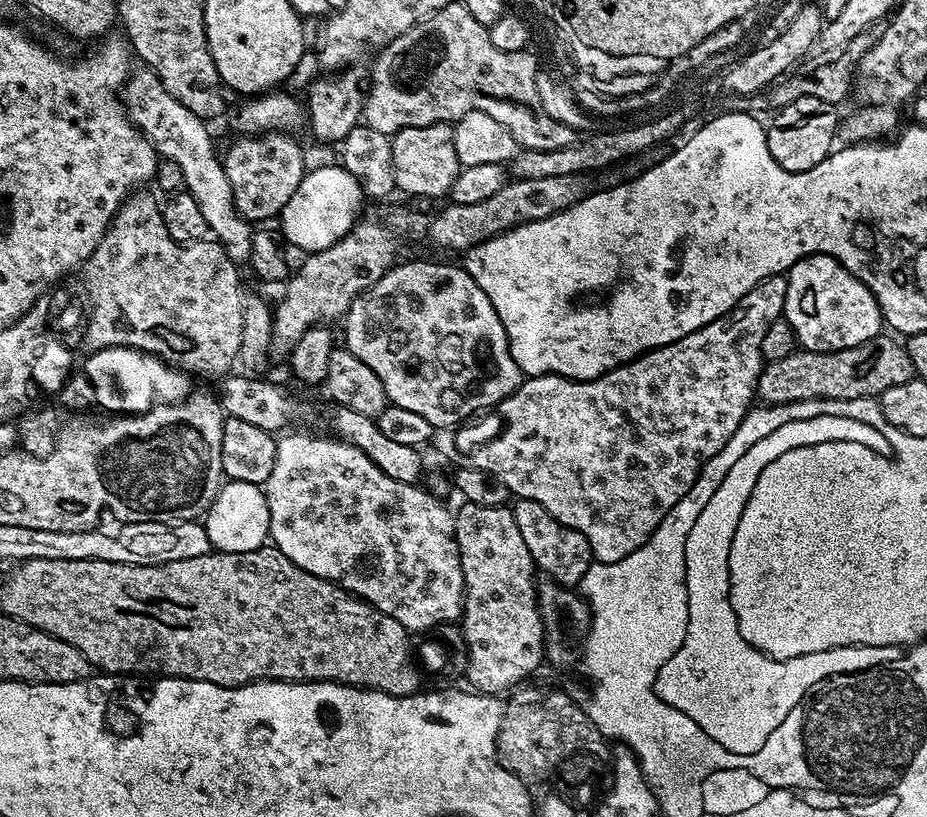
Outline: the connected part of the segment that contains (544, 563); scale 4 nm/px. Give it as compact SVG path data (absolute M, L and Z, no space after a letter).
M517 499L511 505L514 514L514 522L518 522L518 534L522 534L522 542L526 542L526 550L530 550L533 565L545 573L547 579L556 581L565 586L579 585L580 579L586 574L586 570L594 563L590 542L578 530L558 522L546 506L538 506L533 500Z

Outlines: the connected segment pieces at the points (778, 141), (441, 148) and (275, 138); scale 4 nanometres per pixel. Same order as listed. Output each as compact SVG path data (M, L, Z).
M804 96L790 102L775 113L772 125L767 125L768 145L770 154L774 154L774 162L791 172L810 170L818 166L818 162L832 155L834 145L838 140L838 125L842 116L837 105L824 102L821 98Z
M451 123L430 126L410 126L391 137L394 154L394 178L397 189L409 198L424 197L429 202L435 196L447 197L454 186L454 178L462 165L458 162L458 150L454 150L454 127Z
M262 132L248 134L243 138L236 138L228 148L228 153L222 156L226 178L229 179L230 189L233 190L233 204L240 216L249 222L272 222L279 217L280 212L294 198L298 186L302 182L306 171L304 165L304 152L296 142L295 135L286 132Z

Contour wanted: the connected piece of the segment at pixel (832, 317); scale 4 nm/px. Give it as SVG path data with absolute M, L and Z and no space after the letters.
M814 254L802 258L797 264L788 269L788 289L784 303L783 319L787 320L796 336L796 343L806 352L837 352L850 346L862 346L862 342L870 342L882 332L882 317L880 307L870 294L870 290L846 266L832 256Z

